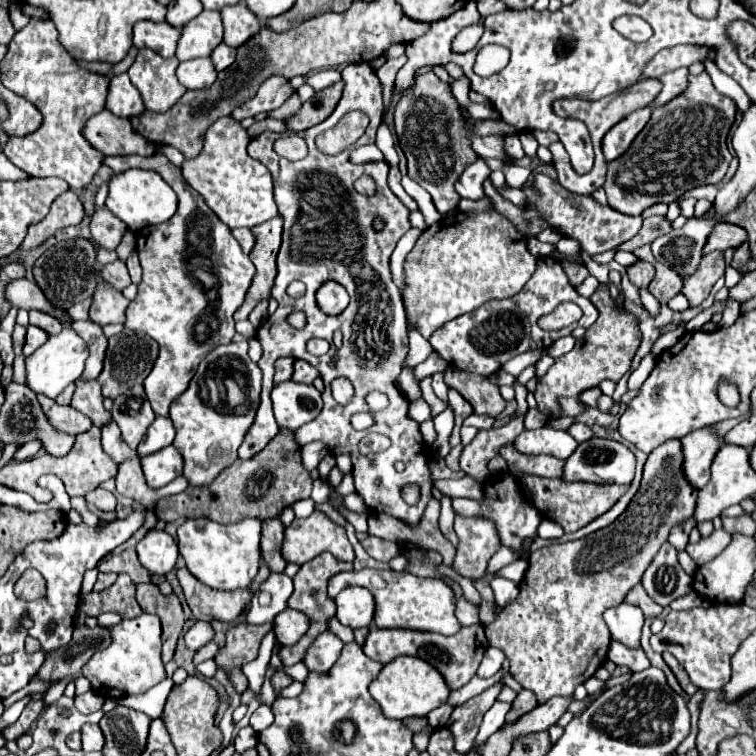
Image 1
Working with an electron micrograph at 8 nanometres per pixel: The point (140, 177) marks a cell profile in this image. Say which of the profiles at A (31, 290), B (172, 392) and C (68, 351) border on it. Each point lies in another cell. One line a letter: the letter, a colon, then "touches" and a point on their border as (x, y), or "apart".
A: apart
B: touches (164, 181)
C: apart

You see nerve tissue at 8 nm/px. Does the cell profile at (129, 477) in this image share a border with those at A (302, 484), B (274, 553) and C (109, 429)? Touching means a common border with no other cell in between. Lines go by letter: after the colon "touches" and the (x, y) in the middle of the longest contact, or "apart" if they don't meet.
A: touches (164, 497)
B: apart
C: touches (127, 459)

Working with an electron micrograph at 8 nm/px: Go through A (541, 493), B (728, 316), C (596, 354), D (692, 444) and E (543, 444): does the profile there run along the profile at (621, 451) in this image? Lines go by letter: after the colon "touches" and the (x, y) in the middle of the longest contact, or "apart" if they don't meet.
A: touches (594, 482)
B: apart
C: apart
D: apart
E: touches (572, 454)

